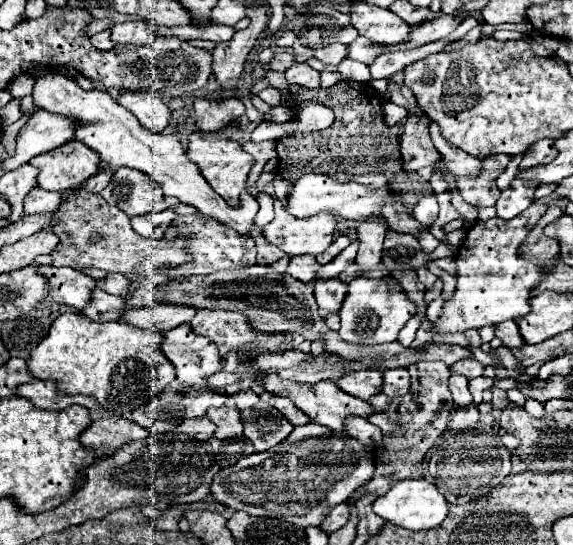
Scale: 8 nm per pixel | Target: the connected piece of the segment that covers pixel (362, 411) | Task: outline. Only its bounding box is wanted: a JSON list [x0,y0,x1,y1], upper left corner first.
[261,373,373,433]

